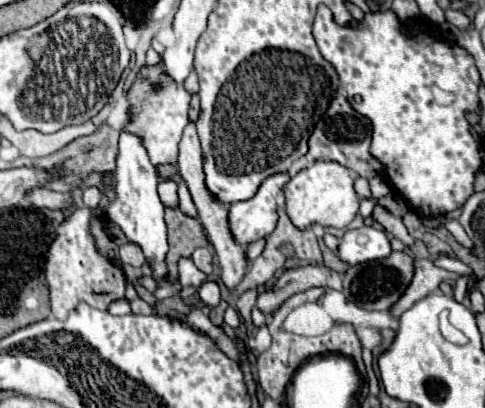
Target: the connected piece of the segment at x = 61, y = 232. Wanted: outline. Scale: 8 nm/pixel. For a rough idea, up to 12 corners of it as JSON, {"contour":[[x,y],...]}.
{"contour":[[77,208],[49,246],[45,278],[59,320],[81,300],[107,310],[125,274],[103,258]]}

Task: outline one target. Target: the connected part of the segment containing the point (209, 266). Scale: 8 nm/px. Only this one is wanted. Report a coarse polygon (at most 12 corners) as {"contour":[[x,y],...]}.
{"contour":[[197,248],[191,260],[211,276],[213,254],[209,248]]}

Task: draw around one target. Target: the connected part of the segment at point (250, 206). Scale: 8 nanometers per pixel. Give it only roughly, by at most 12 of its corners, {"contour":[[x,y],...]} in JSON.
{"contour":[[289,174],[269,176],[257,194],[229,204],[229,224],[243,246],[277,226],[275,198]]}

